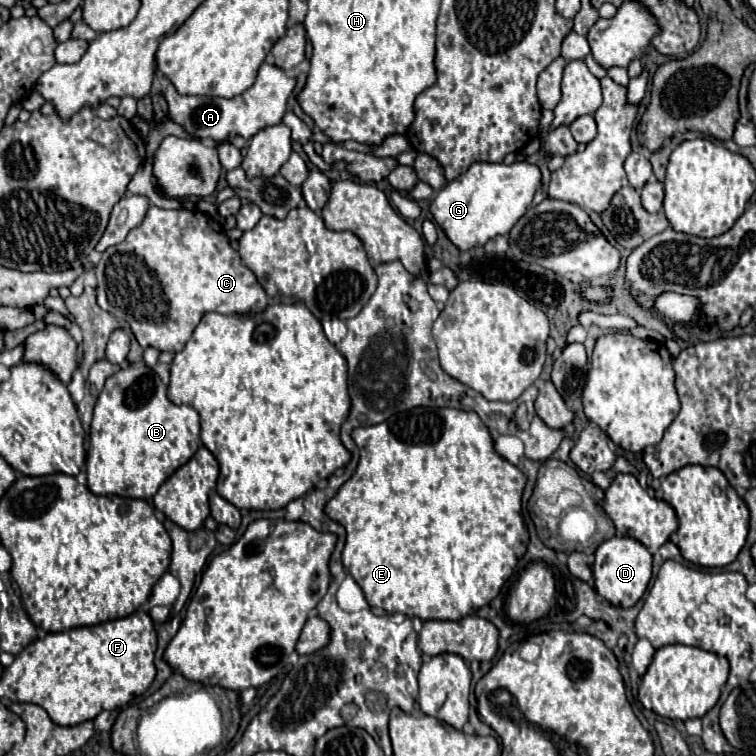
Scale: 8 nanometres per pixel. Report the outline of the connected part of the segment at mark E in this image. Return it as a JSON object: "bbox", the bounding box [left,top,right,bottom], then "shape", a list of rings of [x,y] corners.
{"bbox":[326,407,528,621],"shape":[[[416,407],[404,413],[394,415],[392,419],[370,425],[370,427],[358,427],[352,431],[352,439],[360,447],[360,463],[356,473],[338,489],[338,493],[328,501],[326,513],[342,523],[346,527],[346,547],[342,551],[342,563],[348,569],[348,573],[354,577],[354,581],[362,587],[370,607],[386,609],[388,613],[402,613],[406,617],[420,617],[422,621],[428,619],[448,619],[458,621],[460,617],[466,617],[470,611],[476,611],[484,605],[488,605],[502,589],[506,579],[512,575],[518,559],[526,553],[528,547],[528,531],[524,527],[522,519],[522,491],[526,485],[524,473],[508,463],[506,459],[500,459],[496,455],[496,449],[492,447],[492,435],[488,427],[482,423],[482,419],[474,411],[462,411],[452,407]]]}

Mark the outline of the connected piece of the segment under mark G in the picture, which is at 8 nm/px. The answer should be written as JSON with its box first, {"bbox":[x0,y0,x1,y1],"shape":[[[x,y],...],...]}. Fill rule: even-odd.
{"bbox":[430,163,540,249],"shape":[[[474,163],[458,179],[446,183],[432,199],[430,211],[434,221],[444,229],[446,237],[460,249],[484,245],[488,239],[506,235],[512,225],[526,213],[536,189],[540,187],[540,171],[530,163]]]}

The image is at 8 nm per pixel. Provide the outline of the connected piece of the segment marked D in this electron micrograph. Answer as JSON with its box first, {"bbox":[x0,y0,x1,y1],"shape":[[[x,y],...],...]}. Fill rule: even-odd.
{"bbox":[592,537,653,607],"shape":[[[612,537],[596,549],[596,561],[592,565],[594,587],[598,595],[610,601],[614,607],[632,607],[636,605],[652,577],[653,556],[650,551],[632,537]]]}

